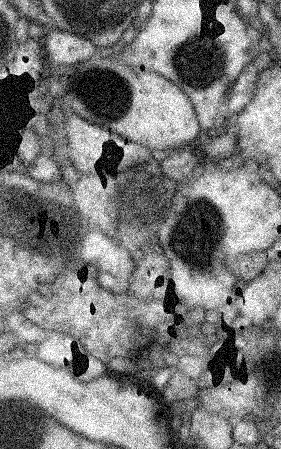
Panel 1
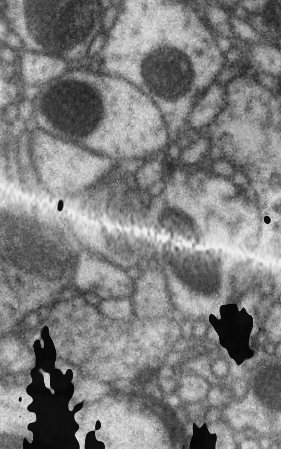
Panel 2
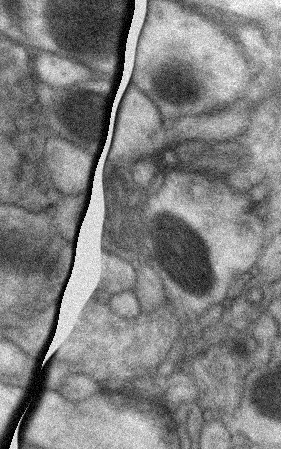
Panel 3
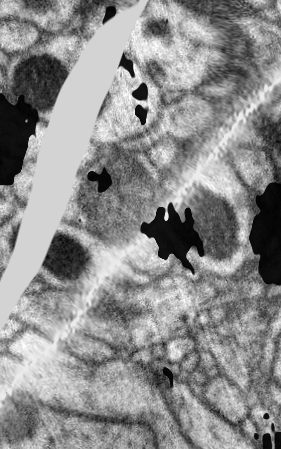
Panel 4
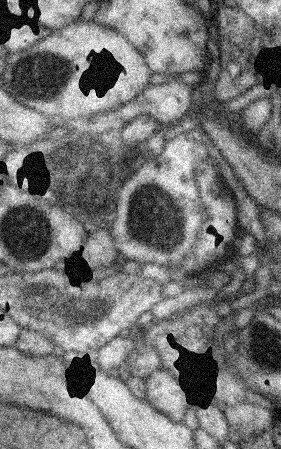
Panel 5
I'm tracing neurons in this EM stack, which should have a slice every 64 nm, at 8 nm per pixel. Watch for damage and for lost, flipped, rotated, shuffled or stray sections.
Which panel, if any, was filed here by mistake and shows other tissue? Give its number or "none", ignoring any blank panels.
none

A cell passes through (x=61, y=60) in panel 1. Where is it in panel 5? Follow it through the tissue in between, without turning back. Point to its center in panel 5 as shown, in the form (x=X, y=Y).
(x=19, y=33)

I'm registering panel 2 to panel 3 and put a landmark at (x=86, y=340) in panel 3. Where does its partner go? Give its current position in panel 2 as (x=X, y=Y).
(x=83, y=342)

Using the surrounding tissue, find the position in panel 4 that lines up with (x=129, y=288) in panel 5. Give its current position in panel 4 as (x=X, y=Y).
(x=187, y=291)

